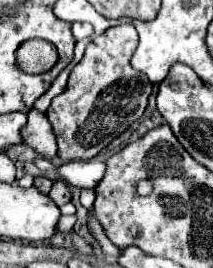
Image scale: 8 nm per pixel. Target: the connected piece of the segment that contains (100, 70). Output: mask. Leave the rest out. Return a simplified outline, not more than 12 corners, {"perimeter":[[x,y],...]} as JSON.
{"perimeter":[[137,32],[87,46],[45,114],[61,160],[87,162],[143,116]]}

